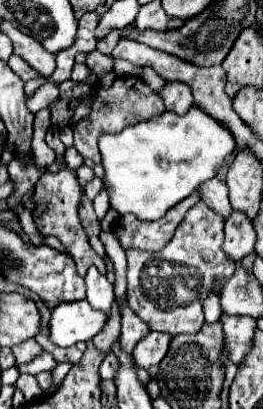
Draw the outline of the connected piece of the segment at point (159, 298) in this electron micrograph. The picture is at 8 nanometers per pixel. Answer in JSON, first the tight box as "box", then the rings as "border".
{"box":[128,202,236,334],"border":[[[198,202],[192,206],[184,220],[178,224],[172,240],[158,252],[144,252],[144,250],[128,250],[128,306],[144,320],[150,324],[152,330],[156,332],[166,332],[166,334],[184,334],[184,332],[196,332],[204,324],[204,314],[202,314],[202,302],[208,296],[212,282],[220,278],[220,284],[214,288],[220,292],[220,286],[234,274],[236,264],[228,262],[228,258],[222,252],[222,242],[224,242],[224,216],[218,212],[210,210],[204,202]]]}

